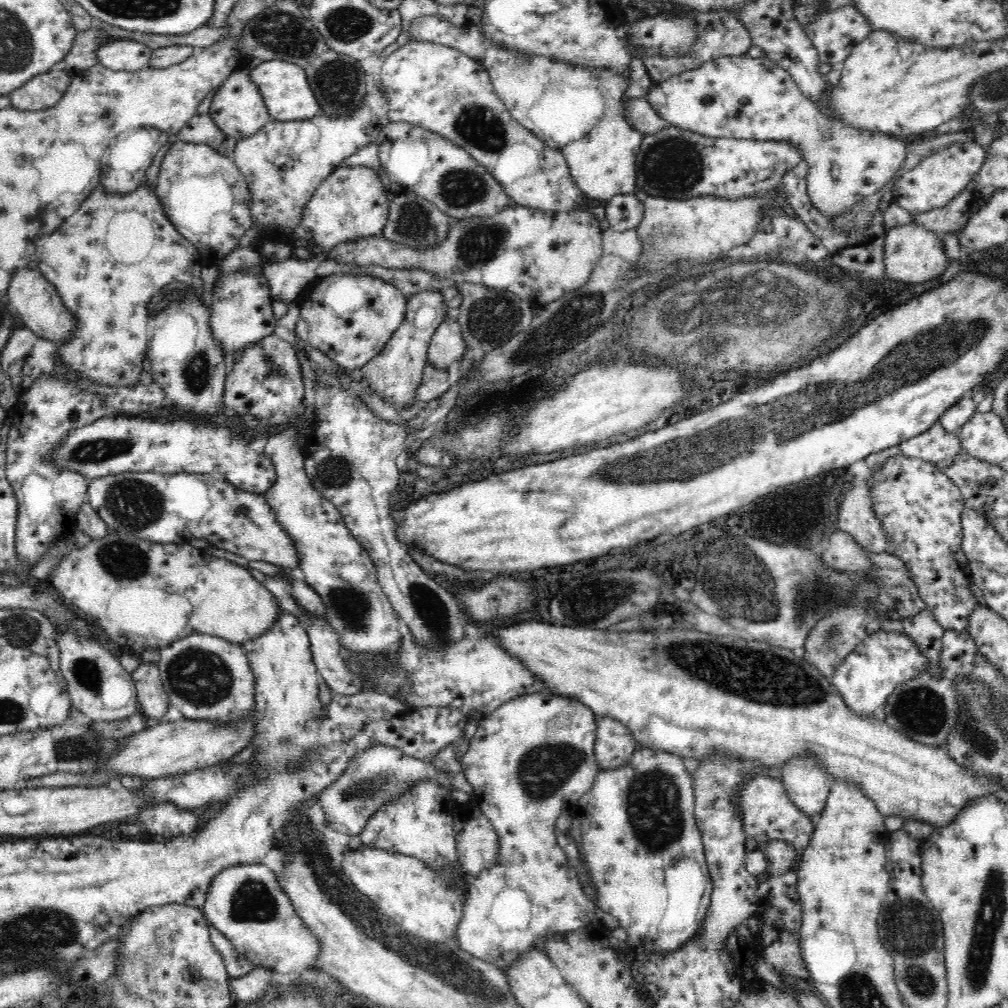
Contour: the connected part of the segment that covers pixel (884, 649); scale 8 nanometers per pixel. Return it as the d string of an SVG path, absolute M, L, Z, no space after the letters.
M878 629L864 638L842 660L842 664L830 681L843 696L843 701L850 712L868 716L868 714L883 713L890 694L904 682L922 676L928 671L928 664L928 657L924 656L916 641L912 641L908 635Z

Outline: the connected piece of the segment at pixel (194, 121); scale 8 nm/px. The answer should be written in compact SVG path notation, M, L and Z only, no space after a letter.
M197 113L180 129L177 140L188 143L207 144L222 156L232 158L237 140L228 137L209 116L209 113Z

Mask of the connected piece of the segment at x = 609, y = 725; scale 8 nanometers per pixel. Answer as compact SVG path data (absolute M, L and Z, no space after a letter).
M608 715L598 717L596 724L596 743L594 744L594 754L596 755L596 758L606 762L606 764L614 762L618 767L628 764L632 753L638 745L634 736L630 732L630 729L620 723L620 721Z

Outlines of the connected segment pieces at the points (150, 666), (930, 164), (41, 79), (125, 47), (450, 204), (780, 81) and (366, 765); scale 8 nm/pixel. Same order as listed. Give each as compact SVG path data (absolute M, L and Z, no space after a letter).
M141 662L131 677L137 688L139 709L147 718L162 720L168 712L169 698L161 681L159 665L154 662Z
M975 141L961 145L955 143L941 152L933 153L895 182L892 202L909 213L928 212L932 208L946 206L974 180L984 162L984 157L984 149Z
M64 70L43 72L9 93L10 105L20 111L38 111L57 106L71 80Z
M108 40L96 51L102 66L118 72L134 72L149 66L153 49L136 40Z
M442 138L442 148L438 156L430 156L432 168L426 170L418 184L410 186L416 195L429 200L452 220L460 218L486 218L506 210L513 202L494 175L472 158L463 148L456 146L452 141Z
M746 54L710 60L694 70L680 72L664 82L652 83L644 98L658 116L672 127L716 138L790 141L798 145L809 167L806 176L809 199L816 210L828 218L848 214L864 198L884 190L900 168L900 164L906 160L906 147L909 142L907 139L836 123L824 112L820 112L812 99L802 93L786 69L766 57L752 58Z
M373 744L359 755L353 756L342 776L318 794L319 806L323 806L328 827L343 832L344 835L360 835L377 808L402 793L410 793L411 786L418 781L432 779L451 792L450 783L454 775L456 774L436 768L431 762L408 756L400 749L386 744Z

